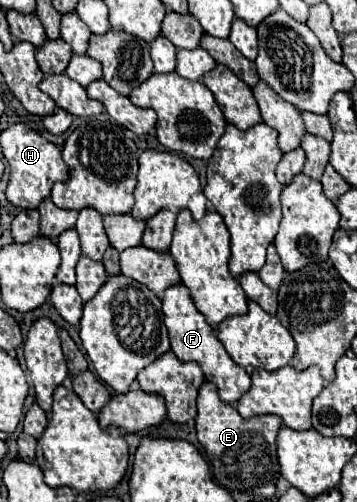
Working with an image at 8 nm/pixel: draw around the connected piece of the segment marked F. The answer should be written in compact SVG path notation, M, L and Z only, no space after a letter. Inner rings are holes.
M183 283L171 285L165 289L165 293L163 293L163 315L165 315L165 327L169 331L171 351L181 361L197 361L203 369L205 379L213 381L217 385L219 397L225 403L231 403L231 405L237 403L239 397L249 389L251 377L243 367L233 363L233 359L229 357L229 353L221 345L221 341L217 339L213 327L205 321L205 315L201 315L201 311L197 311L197 307L193 305L191 291Z

